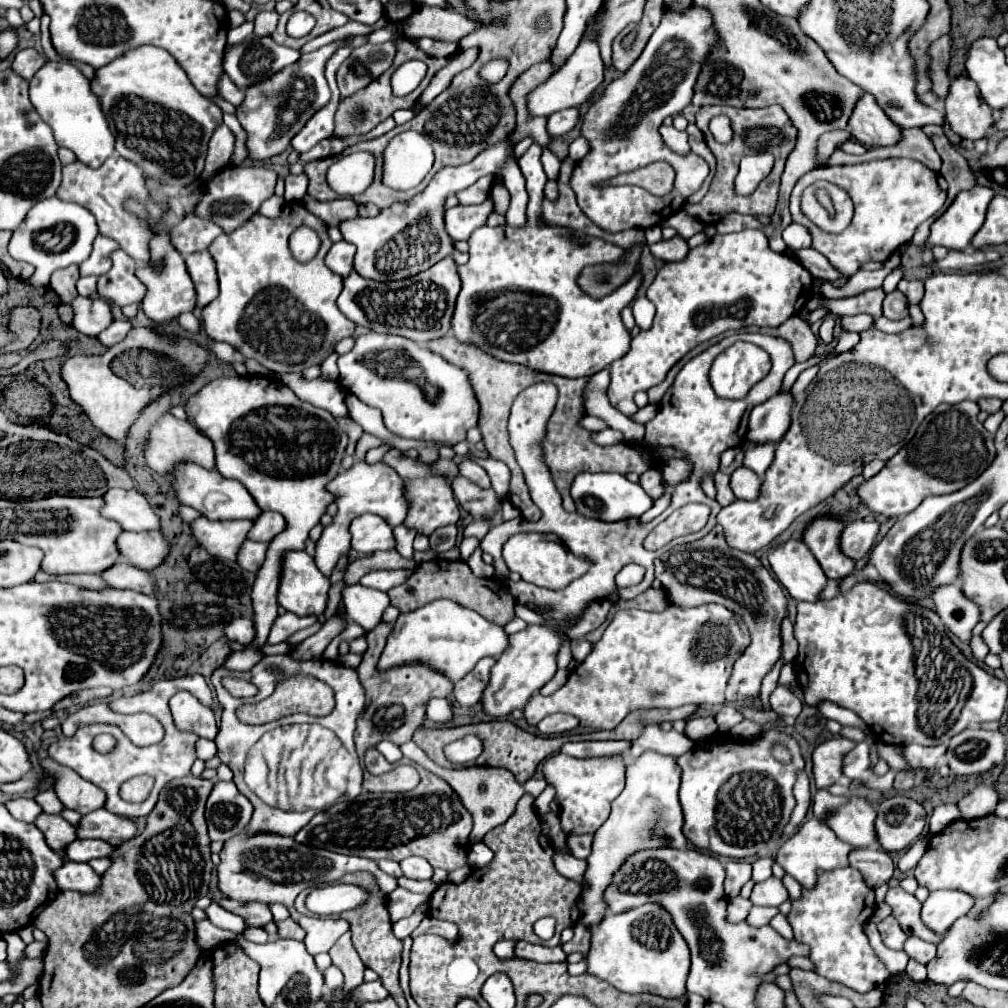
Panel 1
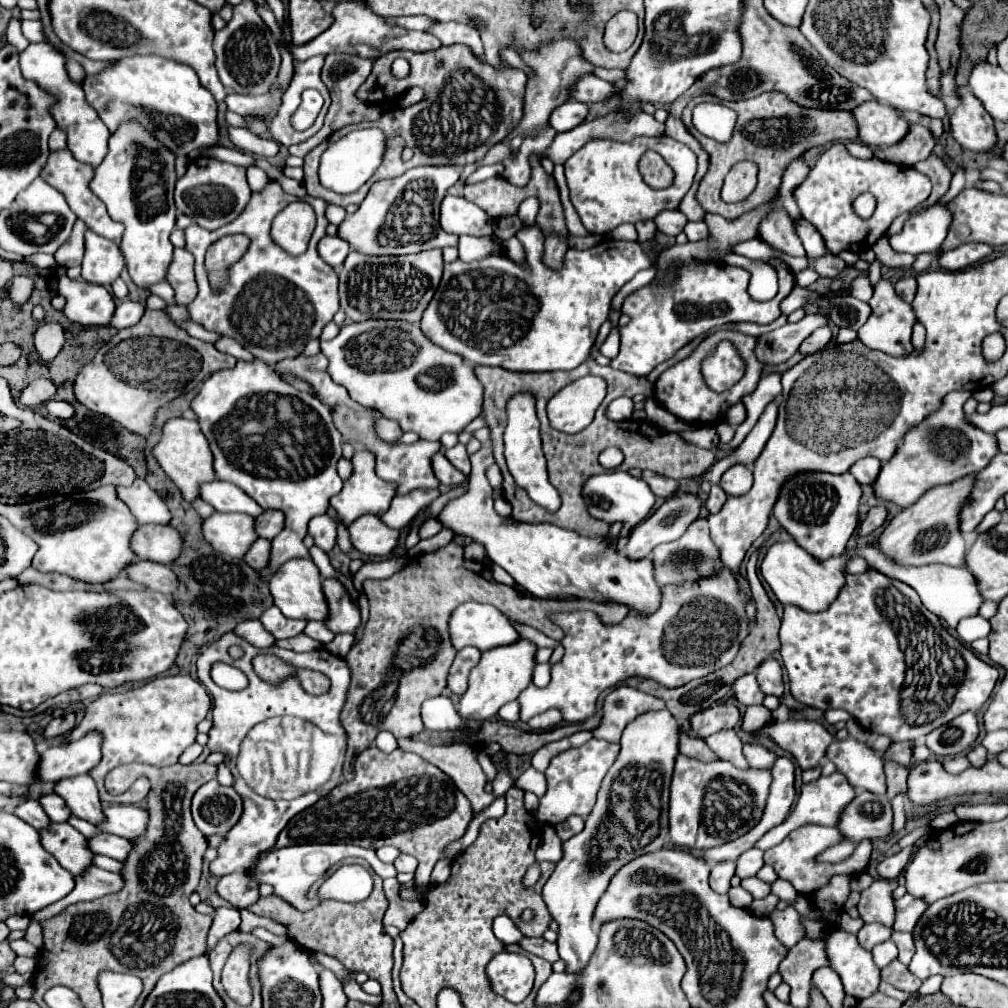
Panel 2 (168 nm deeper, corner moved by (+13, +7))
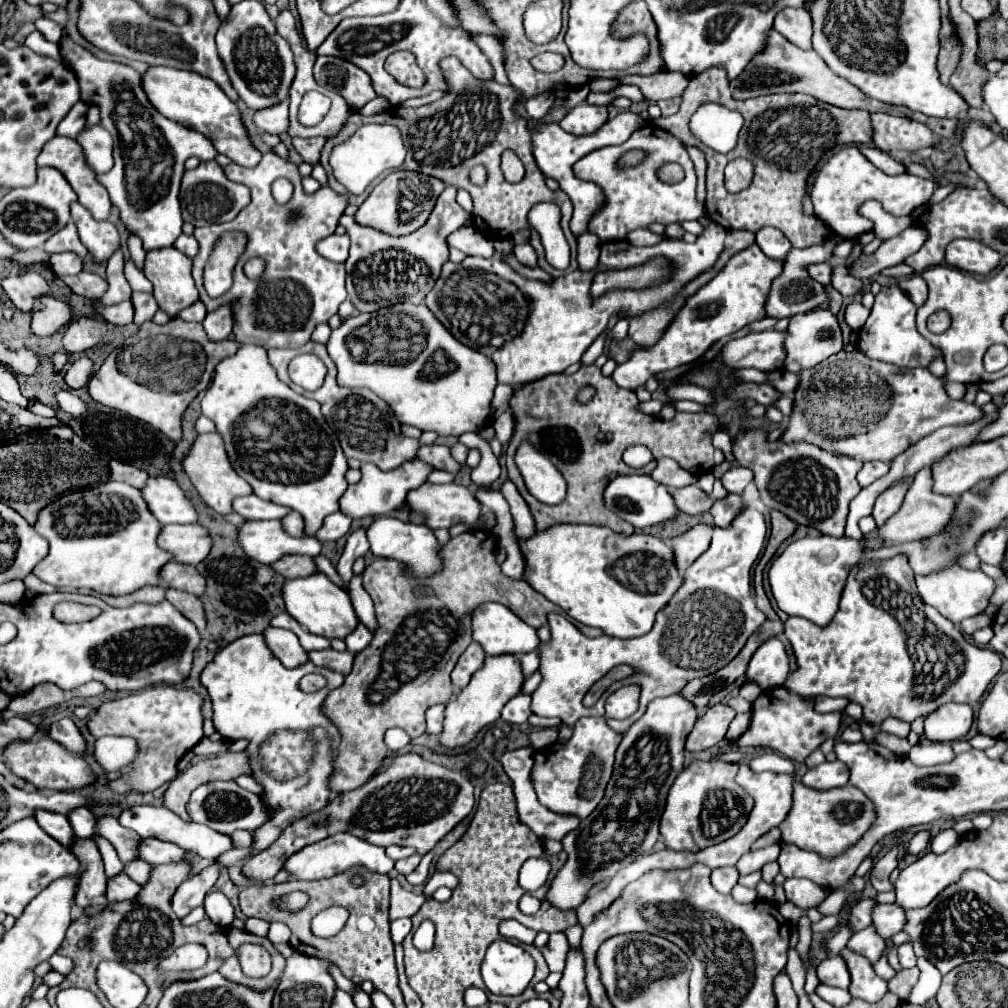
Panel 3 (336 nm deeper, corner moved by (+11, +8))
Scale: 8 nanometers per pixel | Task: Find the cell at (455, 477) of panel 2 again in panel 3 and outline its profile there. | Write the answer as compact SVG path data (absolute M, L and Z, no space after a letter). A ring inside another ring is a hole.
M423 445L417 453L419 459L423 459L427 465L431 465L433 469L441 469L441 471L449 471L453 475L459 473L461 465L451 457L449 447L445 445Z

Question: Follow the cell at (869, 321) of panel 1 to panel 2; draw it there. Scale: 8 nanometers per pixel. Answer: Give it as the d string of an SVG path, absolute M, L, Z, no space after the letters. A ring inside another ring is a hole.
M805 314L797 324L785 324L773 332L767 332L757 338L755 356L759 362L773 366L787 362L801 342L819 326L825 326L827 318L823 314Z

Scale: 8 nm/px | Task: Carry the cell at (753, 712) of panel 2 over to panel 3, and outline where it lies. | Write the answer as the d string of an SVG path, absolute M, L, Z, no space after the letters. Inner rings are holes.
M751 711L737 714L730 723L729 729L725 738L728 740L738 739L749 727L751 723Z

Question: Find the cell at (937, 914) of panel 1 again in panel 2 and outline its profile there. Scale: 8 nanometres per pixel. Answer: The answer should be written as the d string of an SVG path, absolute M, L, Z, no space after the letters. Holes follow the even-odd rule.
M905 894L903 898L899 898L895 902L895 924L893 924L893 930L899 930L899 932L911 932L913 930L913 924L917 924L921 912L927 908L927 904L923 900L917 900L909 894Z

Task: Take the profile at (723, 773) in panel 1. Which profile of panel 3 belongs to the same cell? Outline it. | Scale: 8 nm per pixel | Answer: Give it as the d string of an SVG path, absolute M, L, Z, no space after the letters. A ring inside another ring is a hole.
M693 761L687 765L667 795L667 805L661 815L661 835L673 851L699 851L717 845L741 831L751 813L753 799L735 781L737 763Z

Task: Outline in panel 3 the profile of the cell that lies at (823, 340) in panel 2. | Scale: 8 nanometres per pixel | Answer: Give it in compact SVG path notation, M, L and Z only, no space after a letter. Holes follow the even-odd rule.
M815 309L815 311L791 317L791 323L789 323L787 331L789 331L789 339L785 341L787 359L783 363L783 369L793 371L793 373L799 373L801 369L815 367L817 363L821 363L829 355L833 355L833 353L843 349L839 323L837 323L835 315L829 309Z

